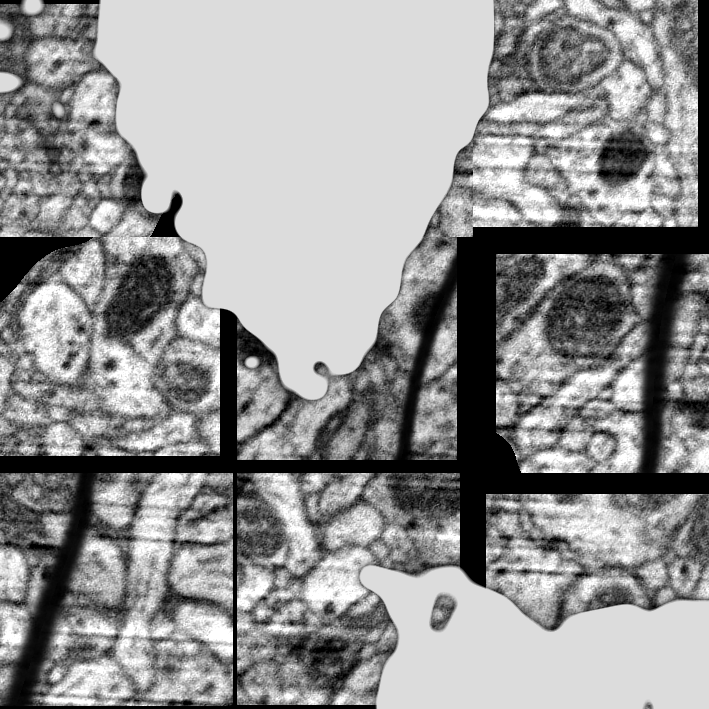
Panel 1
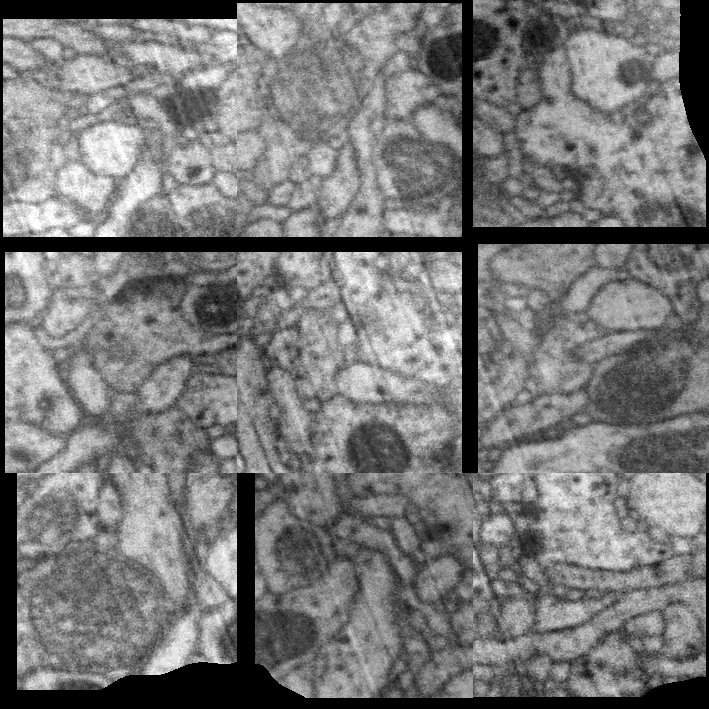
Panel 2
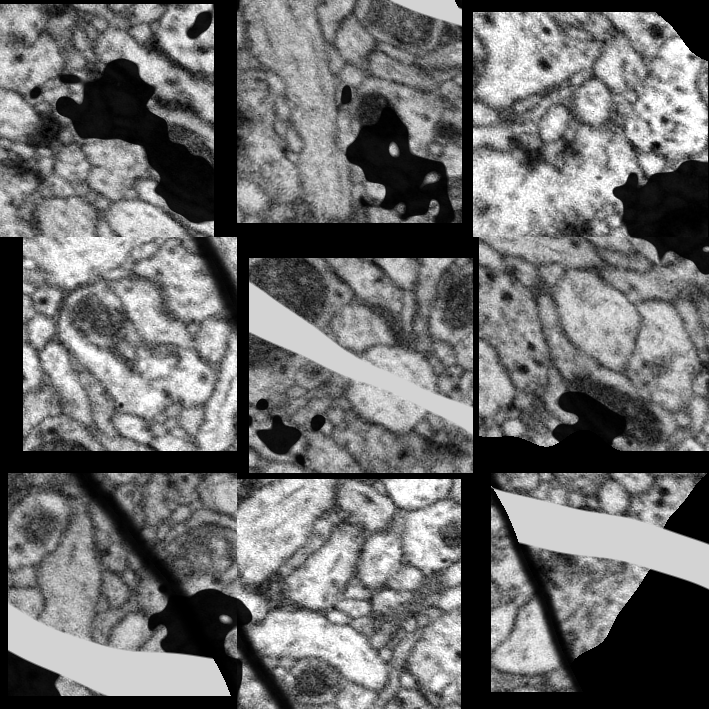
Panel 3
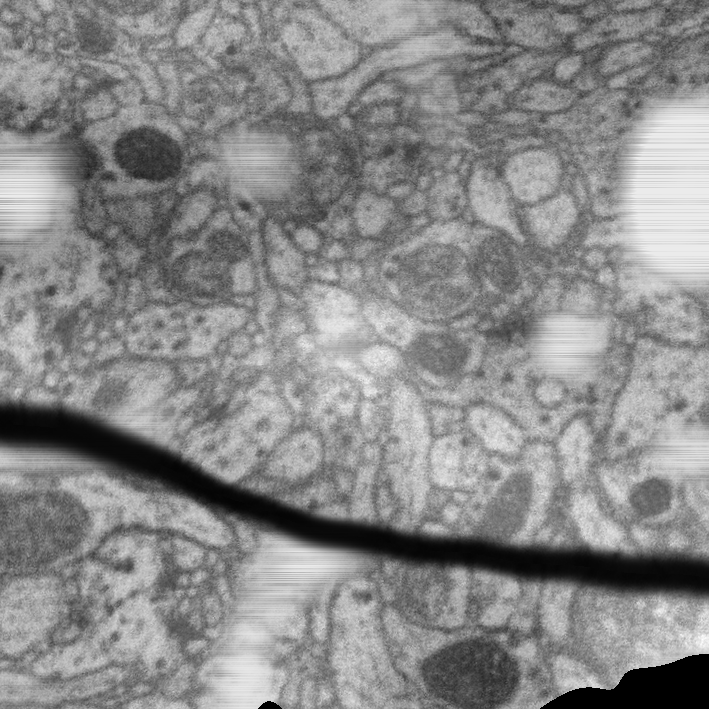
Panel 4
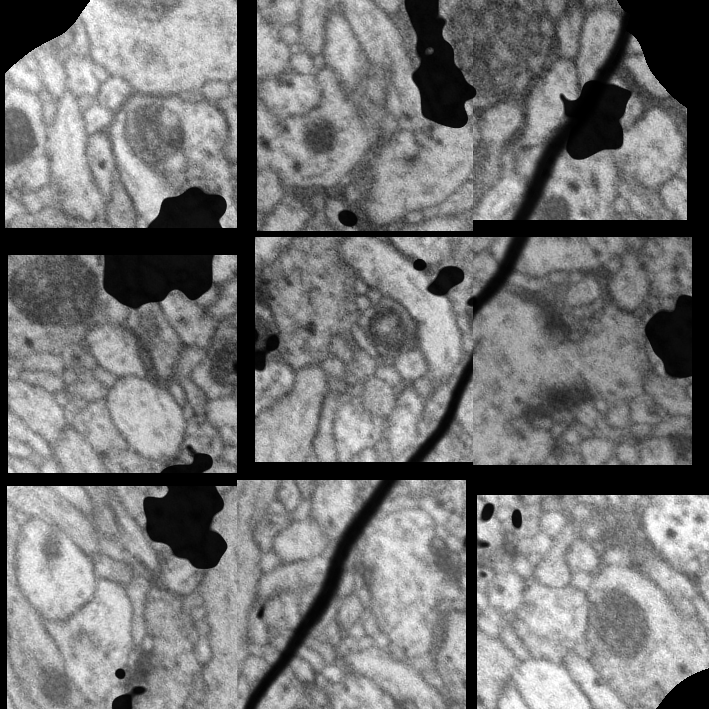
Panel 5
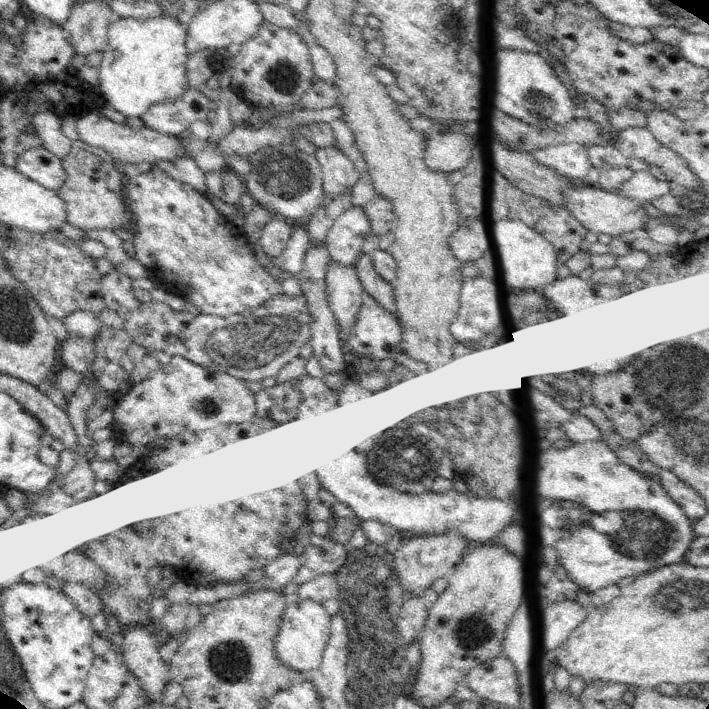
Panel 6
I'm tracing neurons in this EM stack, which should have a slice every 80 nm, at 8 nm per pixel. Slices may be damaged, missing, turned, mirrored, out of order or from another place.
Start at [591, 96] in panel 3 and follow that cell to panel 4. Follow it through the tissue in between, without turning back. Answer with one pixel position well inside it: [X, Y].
[287, 621]

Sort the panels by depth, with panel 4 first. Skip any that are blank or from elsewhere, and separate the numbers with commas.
4, 2, 1, 3, 5, 6

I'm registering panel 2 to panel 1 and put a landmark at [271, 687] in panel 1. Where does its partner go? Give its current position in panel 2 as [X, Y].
[237, 103]

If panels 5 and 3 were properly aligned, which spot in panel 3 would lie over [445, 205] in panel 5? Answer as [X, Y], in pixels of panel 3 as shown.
[306, 555]

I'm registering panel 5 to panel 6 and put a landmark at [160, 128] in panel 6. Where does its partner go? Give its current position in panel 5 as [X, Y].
[381, 689]

